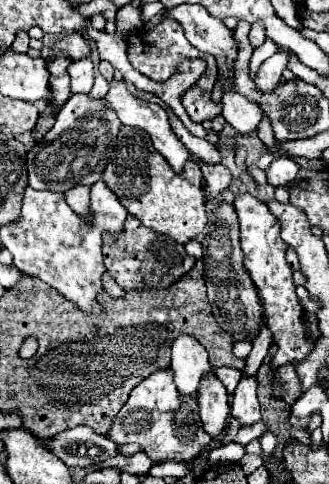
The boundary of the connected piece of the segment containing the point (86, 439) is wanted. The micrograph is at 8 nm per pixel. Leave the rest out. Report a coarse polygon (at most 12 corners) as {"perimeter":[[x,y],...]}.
{"perimeter":[[87,426],[61,432],[49,450],[69,468],[117,456],[117,444]]}

